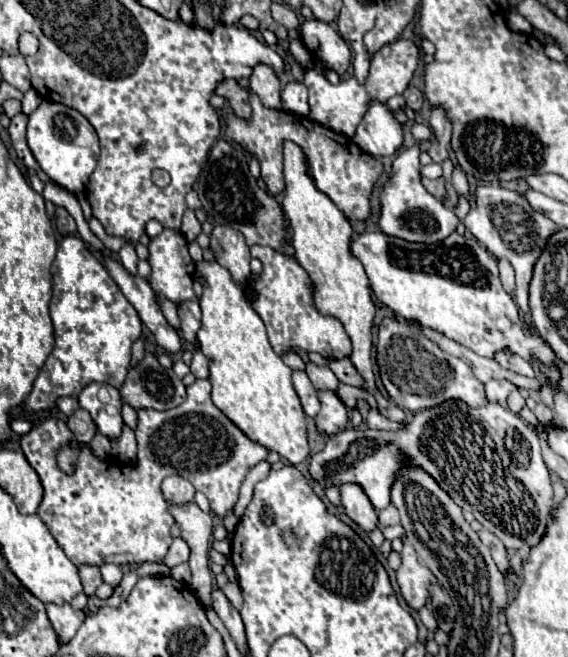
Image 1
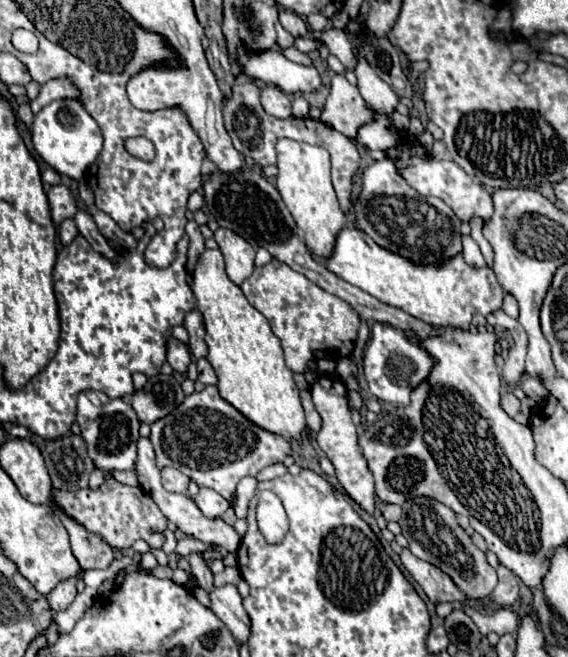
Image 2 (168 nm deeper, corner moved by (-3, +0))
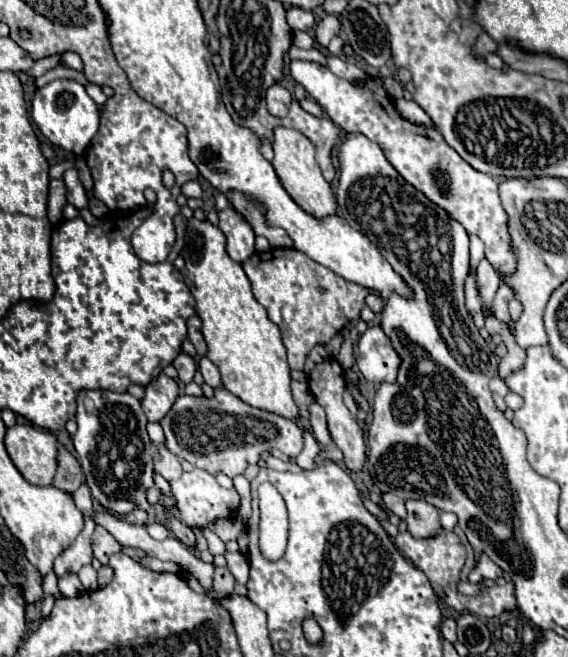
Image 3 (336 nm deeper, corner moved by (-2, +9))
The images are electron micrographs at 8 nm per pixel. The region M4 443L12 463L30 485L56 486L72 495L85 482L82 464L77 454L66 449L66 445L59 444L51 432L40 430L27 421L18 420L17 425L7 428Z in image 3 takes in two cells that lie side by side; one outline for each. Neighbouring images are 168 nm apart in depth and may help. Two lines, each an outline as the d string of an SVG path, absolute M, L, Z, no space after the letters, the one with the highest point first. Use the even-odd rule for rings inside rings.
M18 420L17 425L7 428L4 443L12 463L22 477L36 487L53 486L53 478L57 468L57 445L55 435L51 432L40 430L27 421Z
M58 444L57 468L53 478L53 486L72 495L83 482L85 482L85 476L77 454L66 449L66 445Z

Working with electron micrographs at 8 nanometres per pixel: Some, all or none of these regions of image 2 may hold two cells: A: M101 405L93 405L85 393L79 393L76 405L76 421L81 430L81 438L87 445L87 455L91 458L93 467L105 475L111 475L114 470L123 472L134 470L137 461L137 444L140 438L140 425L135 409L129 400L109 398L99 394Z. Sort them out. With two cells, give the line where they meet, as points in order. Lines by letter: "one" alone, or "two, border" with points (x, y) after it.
A: one

